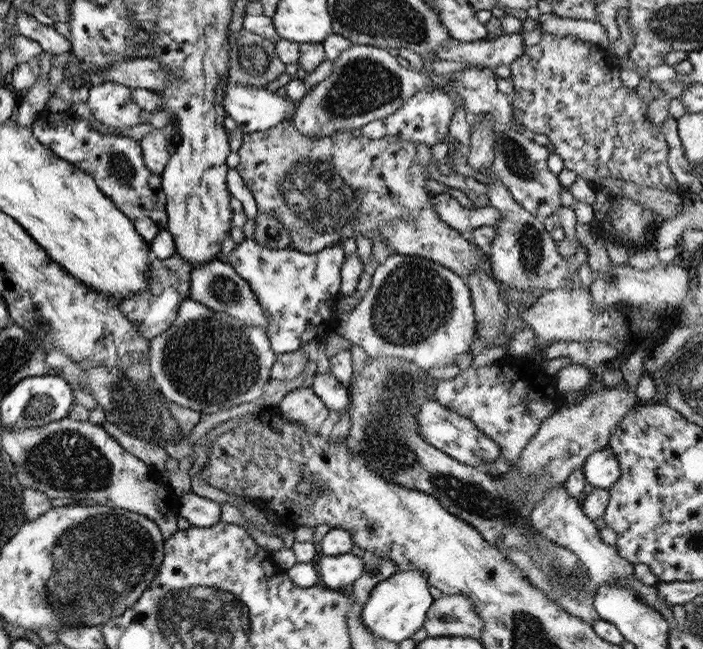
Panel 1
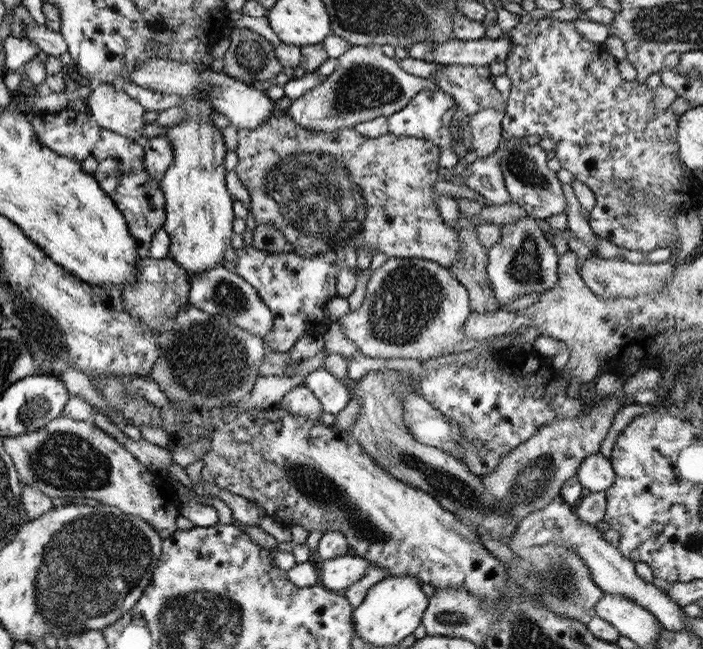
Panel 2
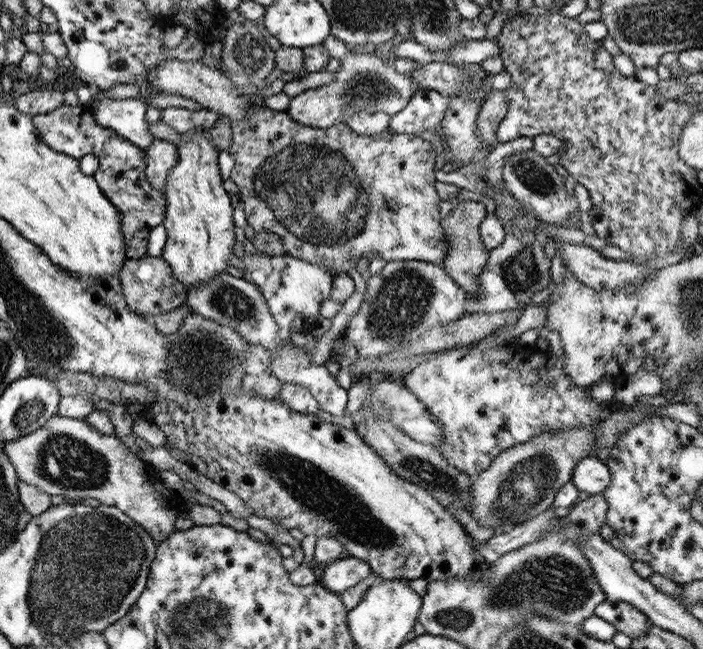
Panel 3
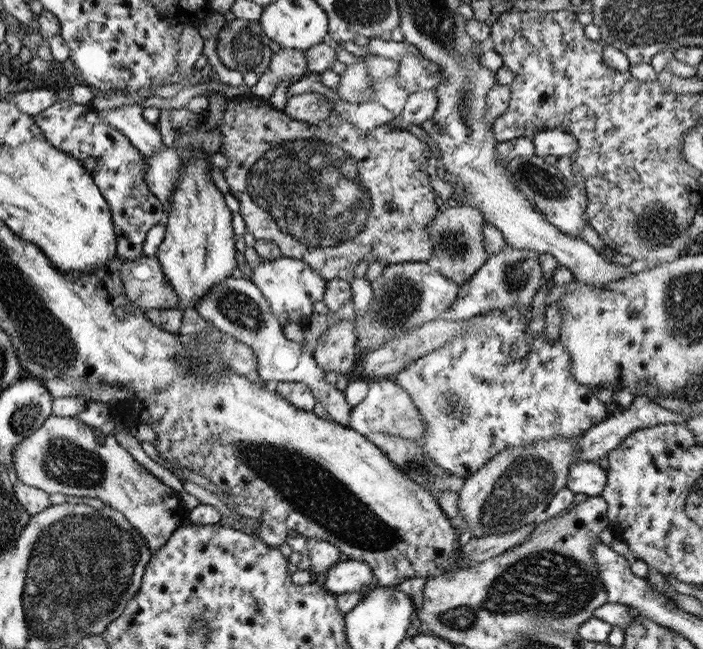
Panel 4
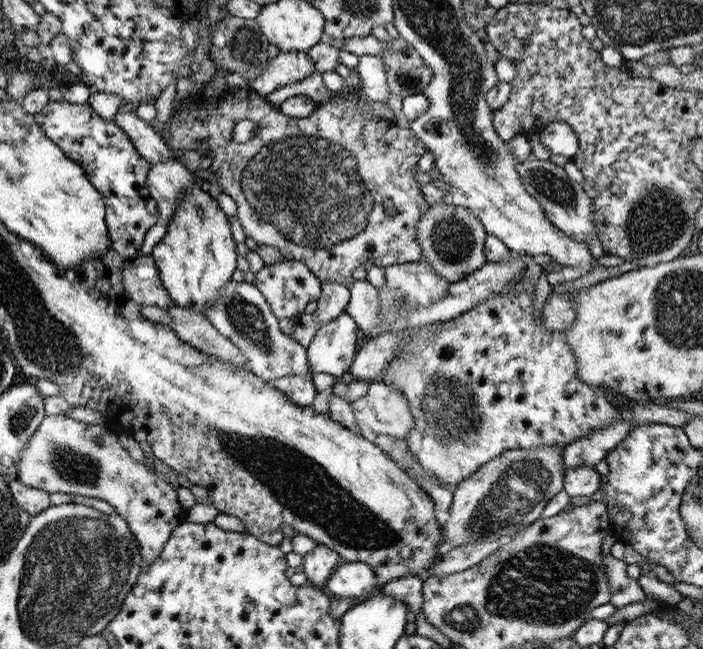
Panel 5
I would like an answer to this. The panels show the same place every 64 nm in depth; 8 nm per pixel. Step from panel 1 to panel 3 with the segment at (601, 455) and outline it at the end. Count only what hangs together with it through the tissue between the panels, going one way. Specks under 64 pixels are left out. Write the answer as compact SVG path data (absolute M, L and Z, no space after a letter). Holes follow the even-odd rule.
M587 456L575 464L569 481L578 491L594 495L607 488L609 471L607 465L596 456Z

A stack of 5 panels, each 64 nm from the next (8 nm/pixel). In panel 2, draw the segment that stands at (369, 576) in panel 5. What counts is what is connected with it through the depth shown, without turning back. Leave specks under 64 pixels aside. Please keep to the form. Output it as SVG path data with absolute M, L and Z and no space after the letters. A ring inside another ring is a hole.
M355 555L337 556L317 565L319 585L329 591L347 589L366 572L368 562Z

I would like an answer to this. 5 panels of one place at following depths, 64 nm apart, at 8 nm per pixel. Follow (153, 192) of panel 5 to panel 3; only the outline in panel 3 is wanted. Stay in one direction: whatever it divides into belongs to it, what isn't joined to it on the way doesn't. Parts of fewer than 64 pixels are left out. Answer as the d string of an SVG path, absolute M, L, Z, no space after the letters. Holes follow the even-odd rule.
M155 139L143 151L147 181L156 192L162 194L167 173L177 162L176 146L169 141Z

